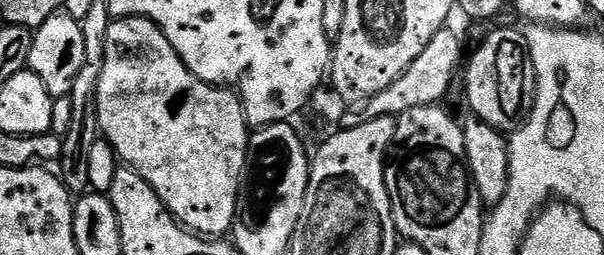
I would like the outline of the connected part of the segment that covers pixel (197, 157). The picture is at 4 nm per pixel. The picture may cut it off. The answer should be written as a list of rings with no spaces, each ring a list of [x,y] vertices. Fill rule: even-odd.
[[[143,17],[113,18],[106,33],[104,60],[96,86],[96,126],[99,134],[107,139],[108,144],[115,149],[117,160],[121,164],[131,167],[152,186],[154,193],[158,193],[158,197],[164,202],[164,208],[174,216],[180,226],[187,227],[189,231],[201,237],[224,237],[231,232],[232,222],[236,216],[236,198],[240,188],[240,174],[244,171],[244,162],[248,152],[250,128],[247,119],[244,118],[244,104],[241,103],[239,94],[233,93],[223,86],[213,85],[211,82],[209,82],[210,84],[203,83],[200,79],[203,78],[197,72],[191,71],[178,57],[178,53],[174,53],[170,41],[166,41],[166,37],[162,33],[162,29],[158,29],[158,25],[154,25]]]

